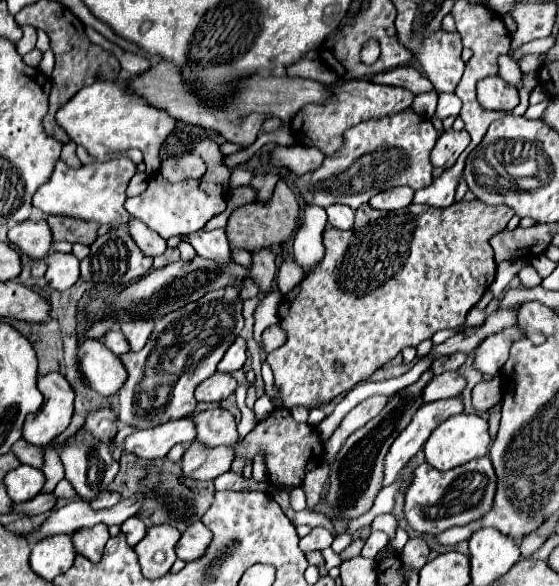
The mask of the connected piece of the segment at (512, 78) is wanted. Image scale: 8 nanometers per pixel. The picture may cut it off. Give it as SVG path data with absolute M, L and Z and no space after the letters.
M508 55L498 57L498 67L498 75L502 77L502 79L516 88L520 86L523 73L519 65L510 59Z

